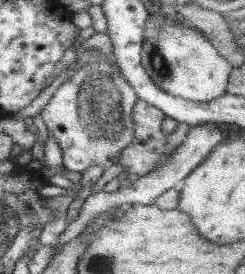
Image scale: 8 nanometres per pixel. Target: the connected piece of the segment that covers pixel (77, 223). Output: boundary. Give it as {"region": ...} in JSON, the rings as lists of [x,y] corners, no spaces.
{"region":[[[207,123],[198,126],[192,126],[186,135],[186,138],[178,146],[174,155],[160,167],[154,169],[153,172],[146,174],[145,176],[138,177],[137,175],[130,176],[127,180],[121,184],[120,188],[116,192],[103,192],[100,191],[97,194],[92,194],[86,198],[84,205],[82,206],[82,212],[78,218],[76,218],[70,224],[67,224],[66,230],[62,232],[58,238],[57,244],[51,246],[51,250],[54,255],[58,254],[62,247],[74,241],[81,233],[86,231],[87,225],[91,224],[91,221],[95,217],[102,215],[113,207],[120,207],[121,205],[155,205],[156,200],[173,188],[180,188],[185,179],[193,172],[194,168],[198,166],[212,152],[212,148],[222,142],[225,138],[222,136],[218,124]]]}

